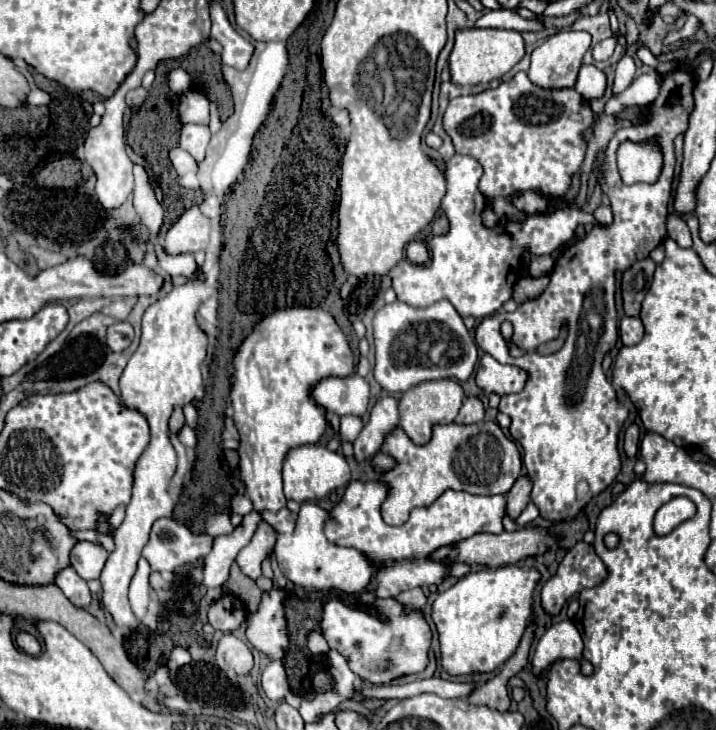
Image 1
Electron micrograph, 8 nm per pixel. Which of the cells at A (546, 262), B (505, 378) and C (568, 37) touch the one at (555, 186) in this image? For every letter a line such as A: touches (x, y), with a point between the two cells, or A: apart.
A: apart
B: apart
C: touches (545, 88)

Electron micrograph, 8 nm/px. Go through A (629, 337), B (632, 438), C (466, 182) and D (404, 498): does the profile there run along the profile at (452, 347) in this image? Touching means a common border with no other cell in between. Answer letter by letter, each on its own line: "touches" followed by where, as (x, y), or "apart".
A: apart
B: apart
C: touches (432, 304)
D: apart

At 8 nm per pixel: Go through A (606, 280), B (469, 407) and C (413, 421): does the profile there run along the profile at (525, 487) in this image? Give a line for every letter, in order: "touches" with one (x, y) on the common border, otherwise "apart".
A: touches (531, 486)
B: apart
C: apart

